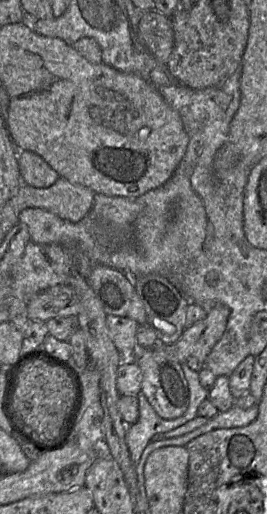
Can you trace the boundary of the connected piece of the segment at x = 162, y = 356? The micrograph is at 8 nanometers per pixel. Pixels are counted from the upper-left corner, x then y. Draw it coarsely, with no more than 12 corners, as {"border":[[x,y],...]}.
{"border":[[157,345],[140,348],[141,391],[163,419],[189,405],[181,363]]}

